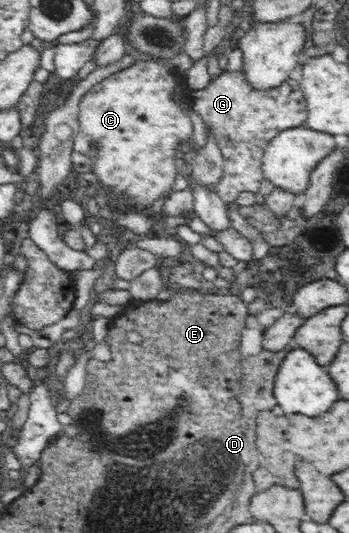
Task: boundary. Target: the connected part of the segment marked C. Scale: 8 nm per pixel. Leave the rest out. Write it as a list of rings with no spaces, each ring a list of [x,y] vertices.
[[[136,60],[134,65],[115,72],[92,86],[80,102],[79,132],[74,140],[73,151],[84,156],[93,156],[94,163],[91,164],[90,171],[100,180],[100,184],[120,194],[124,210],[132,210],[134,206],[149,208],[150,204],[160,200],[164,194],[170,194],[178,176],[190,174],[192,162],[182,164],[180,168],[178,152],[184,140],[194,138],[194,128],[190,116],[186,114],[186,96],[184,108],[180,106],[180,102],[174,102],[174,94],[178,92],[178,84],[174,80],[176,76],[170,70],[162,68],[158,62]]]

